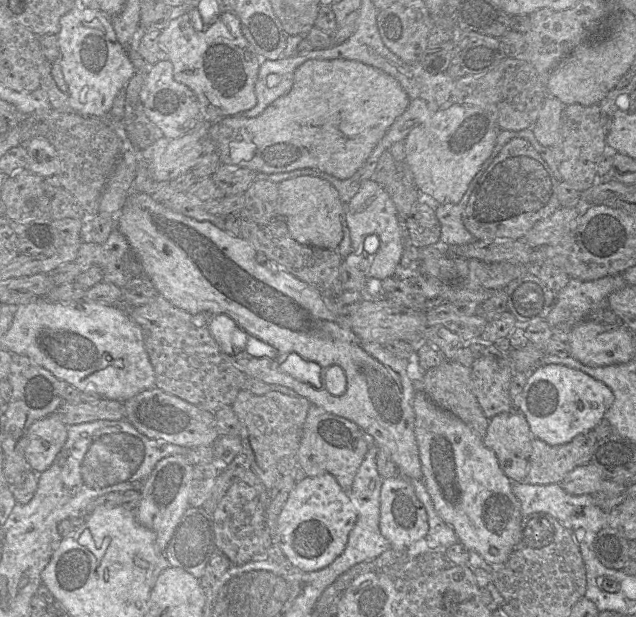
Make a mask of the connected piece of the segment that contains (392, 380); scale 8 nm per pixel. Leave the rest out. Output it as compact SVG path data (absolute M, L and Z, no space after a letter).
M132 191L129 194L122 210L117 216L116 228L125 236L129 243L132 254L139 260L143 269L144 277L147 278L152 286L157 290L157 292L166 300L168 300L173 306L184 310L193 316L208 315L209 317L213 317L218 315L226 315L230 319L232 319L235 322L236 326L240 330L244 331L248 335L248 337L254 337L258 341L263 342L266 345L274 348L276 350L276 357L282 356L284 354L296 353L304 361L315 363L321 369L326 369L332 365L340 366L346 376L346 390L342 395L334 396L331 395L324 387L323 381L321 380L321 371L319 373L319 377L318 374L311 372L308 373L308 375L311 376L310 380L304 378L303 376L300 376L303 379L300 381L295 376L281 371L276 361L276 358L251 356L246 351L242 351L241 355L237 355L235 357L235 361L237 360L237 362L240 364L239 365L237 363L237 368L247 377L256 378L269 385L279 385L292 389L294 392L297 393L297 395L308 399L311 405L318 406L328 413L343 417L355 423L362 430L363 433L367 433L373 437L374 442L378 448L387 449L389 451L392 461L396 464L400 472L413 479L423 479L419 451L415 436L415 415L412 407L412 401L416 390L414 389L412 380L407 375L407 366L409 363L408 359L399 359L393 356L391 353L385 350L384 345L378 345L377 343L372 342L365 342L360 339L350 327L349 316L339 314L336 305L331 298L327 297L323 292L320 292L315 287L296 278L294 275L282 269L273 261L268 261L267 263L259 263L257 261L257 251L247 240L241 237L234 237L226 230L220 229L210 222L197 221L193 218L172 211L171 209L155 201L145 193Z

